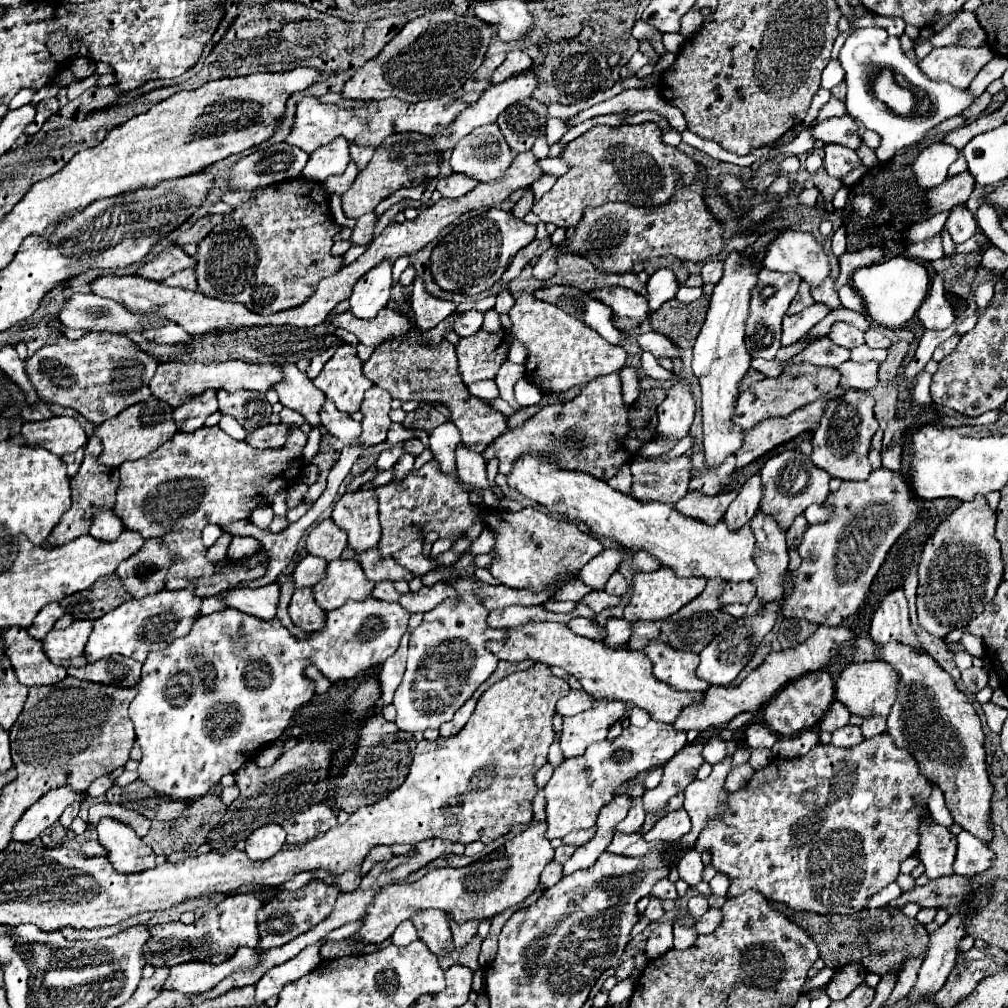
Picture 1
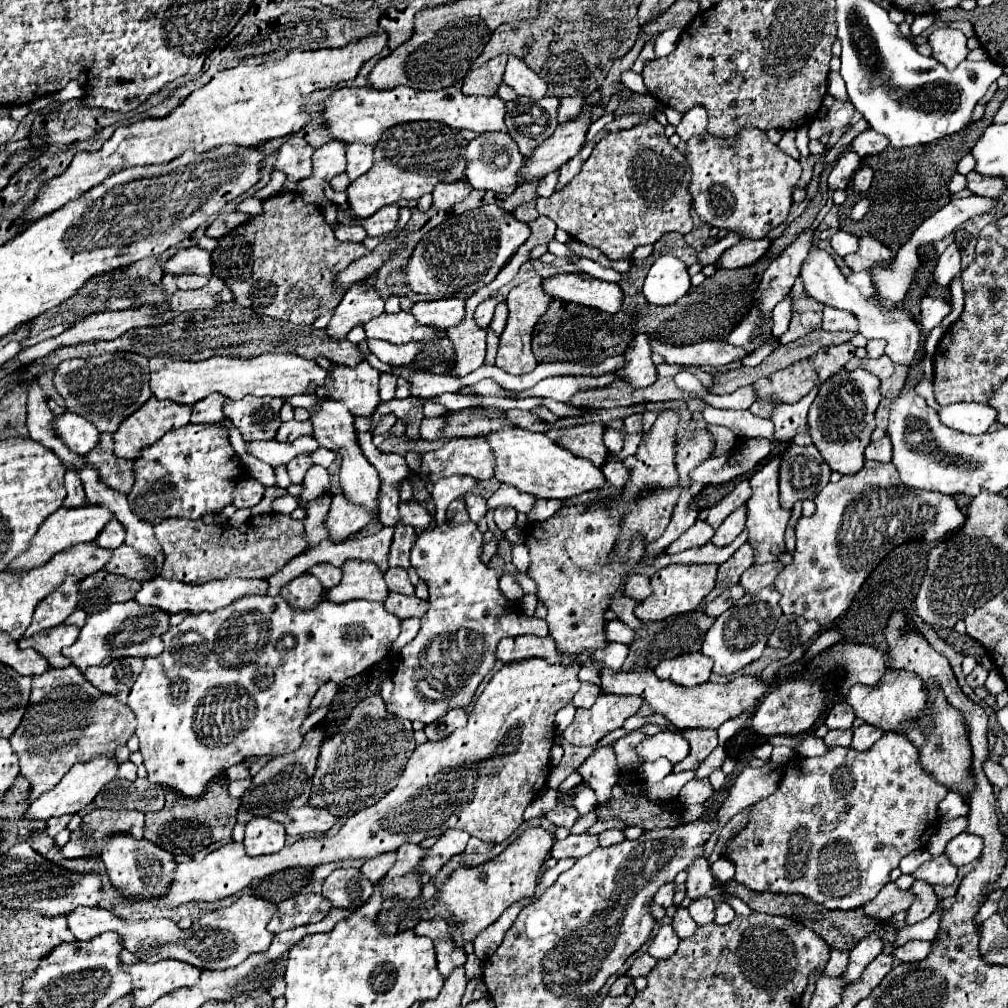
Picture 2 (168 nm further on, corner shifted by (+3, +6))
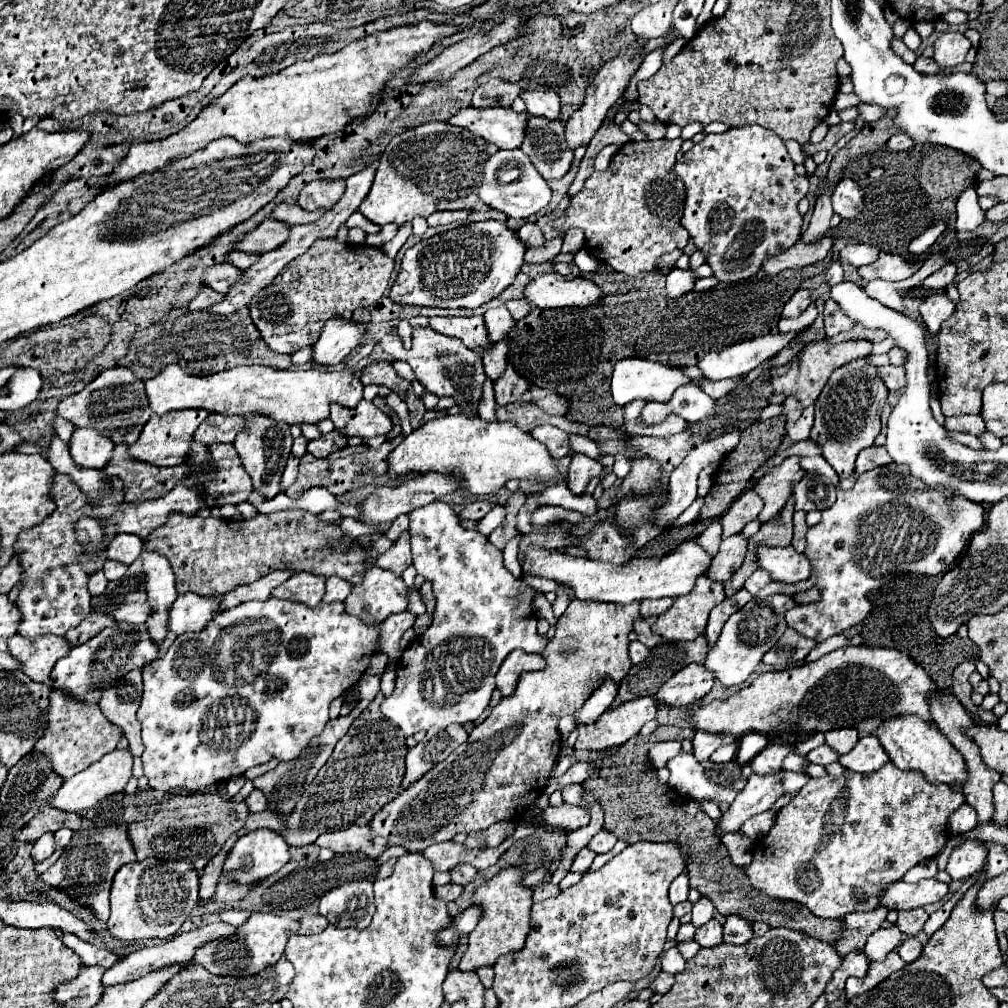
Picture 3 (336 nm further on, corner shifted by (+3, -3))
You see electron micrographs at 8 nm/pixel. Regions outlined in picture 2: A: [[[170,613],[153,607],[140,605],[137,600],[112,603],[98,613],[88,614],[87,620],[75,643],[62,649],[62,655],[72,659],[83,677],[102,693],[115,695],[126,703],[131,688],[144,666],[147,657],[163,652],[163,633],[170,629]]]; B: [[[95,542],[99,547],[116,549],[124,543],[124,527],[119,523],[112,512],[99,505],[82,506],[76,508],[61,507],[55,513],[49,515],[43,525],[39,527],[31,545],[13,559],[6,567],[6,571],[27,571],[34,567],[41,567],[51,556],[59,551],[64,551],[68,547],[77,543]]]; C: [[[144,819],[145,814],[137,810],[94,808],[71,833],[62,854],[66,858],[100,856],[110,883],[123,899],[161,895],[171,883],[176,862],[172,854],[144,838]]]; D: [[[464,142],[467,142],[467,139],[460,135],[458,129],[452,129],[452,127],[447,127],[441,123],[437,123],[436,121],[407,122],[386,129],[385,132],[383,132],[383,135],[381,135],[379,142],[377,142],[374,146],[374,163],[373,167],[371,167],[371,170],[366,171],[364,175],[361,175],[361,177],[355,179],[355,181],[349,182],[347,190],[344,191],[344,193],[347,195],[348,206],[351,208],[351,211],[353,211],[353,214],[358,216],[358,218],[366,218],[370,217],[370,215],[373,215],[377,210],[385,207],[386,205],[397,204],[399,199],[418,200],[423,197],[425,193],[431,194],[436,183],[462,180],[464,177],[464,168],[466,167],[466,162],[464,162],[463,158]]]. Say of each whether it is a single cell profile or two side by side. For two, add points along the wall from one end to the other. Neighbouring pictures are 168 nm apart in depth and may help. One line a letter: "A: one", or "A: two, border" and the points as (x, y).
A: two, border (144, 659), (140, 656), (122, 656), (114, 658), (107, 664), (89, 665), (82, 672)
B: two, border (113, 518), (94, 537), (94, 541)
C: two, border (143, 838), (137, 839), (131, 834), (122, 831), (108, 833), (101, 840), (100, 855)
D: one

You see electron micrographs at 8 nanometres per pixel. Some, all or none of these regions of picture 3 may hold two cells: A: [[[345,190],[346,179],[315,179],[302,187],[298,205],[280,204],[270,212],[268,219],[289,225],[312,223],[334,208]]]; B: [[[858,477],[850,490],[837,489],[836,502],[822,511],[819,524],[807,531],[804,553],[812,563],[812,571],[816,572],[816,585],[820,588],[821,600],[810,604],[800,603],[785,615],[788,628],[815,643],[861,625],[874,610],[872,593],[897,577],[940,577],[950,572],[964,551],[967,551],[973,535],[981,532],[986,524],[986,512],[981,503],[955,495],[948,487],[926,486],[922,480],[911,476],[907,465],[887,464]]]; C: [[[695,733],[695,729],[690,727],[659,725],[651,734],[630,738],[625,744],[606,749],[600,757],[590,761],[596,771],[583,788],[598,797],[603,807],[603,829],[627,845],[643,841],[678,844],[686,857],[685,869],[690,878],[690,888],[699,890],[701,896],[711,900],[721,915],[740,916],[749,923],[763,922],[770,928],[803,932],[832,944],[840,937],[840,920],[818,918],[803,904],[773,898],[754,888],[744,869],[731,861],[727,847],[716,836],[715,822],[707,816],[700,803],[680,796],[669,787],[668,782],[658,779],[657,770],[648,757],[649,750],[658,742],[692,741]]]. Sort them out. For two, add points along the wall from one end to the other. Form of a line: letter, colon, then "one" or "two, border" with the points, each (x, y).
A: two, border (297, 205), (309, 212), (318, 208), (322, 208), (325, 211)
B: one
C: one

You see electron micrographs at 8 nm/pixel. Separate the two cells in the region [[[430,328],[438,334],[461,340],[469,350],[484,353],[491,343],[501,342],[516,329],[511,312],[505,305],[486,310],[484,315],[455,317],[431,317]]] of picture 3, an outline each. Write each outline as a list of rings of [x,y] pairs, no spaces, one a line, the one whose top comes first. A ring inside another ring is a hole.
[[[505,305],[486,310],[484,312],[485,324],[490,335],[491,343],[501,342],[516,329],[516,324],[511,312]]]
[[[484,315],[455,317],[431,317],[430,328],[438,334],[461,340],[469,350],[484,353],[491,348],[490,335]]]

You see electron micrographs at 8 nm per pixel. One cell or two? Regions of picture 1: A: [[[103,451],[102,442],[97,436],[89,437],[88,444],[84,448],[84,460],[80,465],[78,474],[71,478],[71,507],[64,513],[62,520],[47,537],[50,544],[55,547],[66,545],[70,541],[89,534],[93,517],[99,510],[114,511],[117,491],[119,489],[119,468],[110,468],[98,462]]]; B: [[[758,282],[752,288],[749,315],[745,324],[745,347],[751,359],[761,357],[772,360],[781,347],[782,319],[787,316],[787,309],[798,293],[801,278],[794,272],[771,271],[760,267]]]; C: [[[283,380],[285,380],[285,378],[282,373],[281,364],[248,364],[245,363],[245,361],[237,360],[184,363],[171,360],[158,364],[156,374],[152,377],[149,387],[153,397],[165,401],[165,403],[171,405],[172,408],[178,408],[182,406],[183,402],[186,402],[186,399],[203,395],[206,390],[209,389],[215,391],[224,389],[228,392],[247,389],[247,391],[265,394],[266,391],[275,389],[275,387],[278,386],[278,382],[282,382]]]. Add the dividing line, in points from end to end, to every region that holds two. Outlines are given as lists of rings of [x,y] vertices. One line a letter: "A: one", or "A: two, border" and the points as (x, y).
A: one
B: one
C: one

